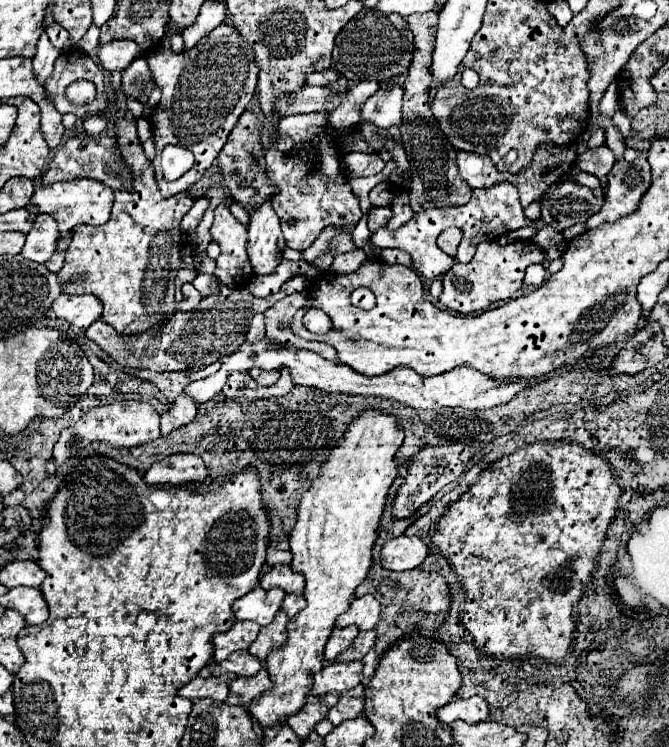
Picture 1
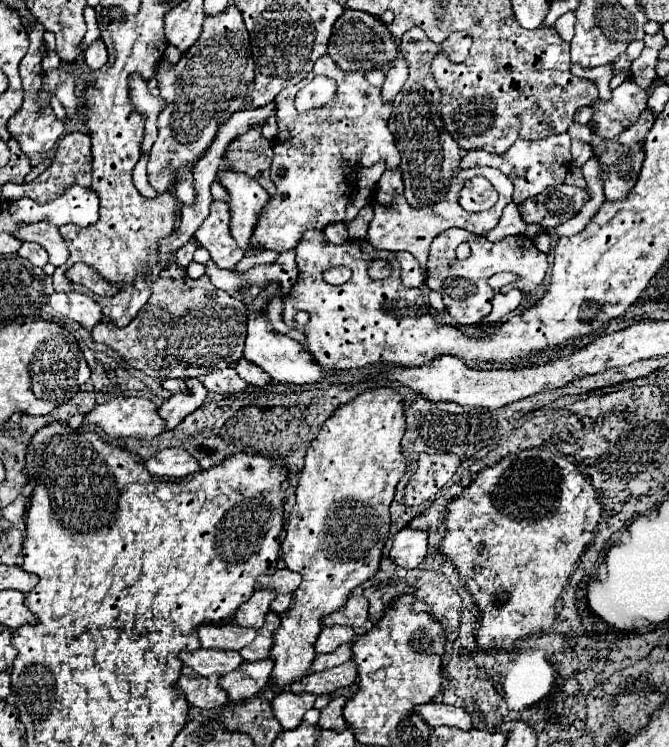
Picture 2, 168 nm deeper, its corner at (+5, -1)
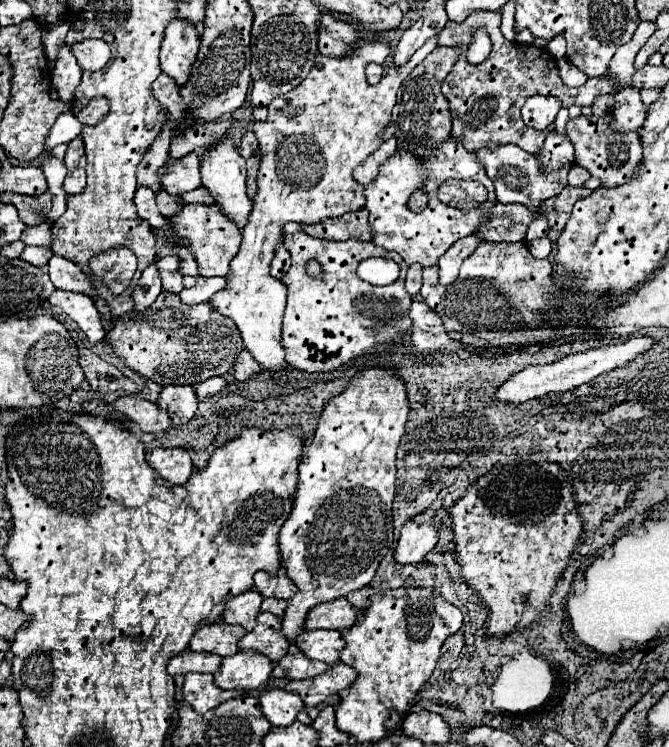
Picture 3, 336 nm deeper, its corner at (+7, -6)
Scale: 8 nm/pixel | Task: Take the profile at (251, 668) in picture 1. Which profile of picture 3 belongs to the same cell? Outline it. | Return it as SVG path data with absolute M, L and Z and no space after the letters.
M187 649L185 653L179 653L169 659L167 673L171 677L175 675L187 675L187 673L215 673L221 665L219 655L209 655L209 653L195 653Z

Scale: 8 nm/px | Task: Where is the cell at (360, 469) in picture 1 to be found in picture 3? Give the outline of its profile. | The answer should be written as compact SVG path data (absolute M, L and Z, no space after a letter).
M371 367L359 371L347 385L347 389L335 395L323 409L317 431L313 439L305 445L299 463L299 481L295 493L295 507L281 527L279 547L283 567L289 579L299 587L299 593L289 601L283 617L285 637L295 641L297 633L303 629L305 615L317 603L327 603L337 597L365 587L381 559L393 545L393 517L391 503L395 493L395 453L397 445L405 433L409 413L409 401L405 391L405 381L389 369Z

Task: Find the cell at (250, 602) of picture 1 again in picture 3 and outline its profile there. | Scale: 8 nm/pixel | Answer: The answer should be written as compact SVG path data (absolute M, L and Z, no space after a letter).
M245 591L233 599L223 609L223 619L225 623L231 625L241 625L245 631L251 631L255 627L255 617L259 613L263 597L257 595L257 591Z

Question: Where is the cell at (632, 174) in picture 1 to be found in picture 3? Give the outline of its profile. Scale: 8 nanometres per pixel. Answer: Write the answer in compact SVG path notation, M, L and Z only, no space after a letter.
M607 113L601 117L579 115L577 119L567 121L567 137L575 147L575 163L587 169L593 177L601 179L603 187L615 187L615 185L627 183L641 159L639 135L635 131L613 133L609 127L611 121L613 121L613 113Z

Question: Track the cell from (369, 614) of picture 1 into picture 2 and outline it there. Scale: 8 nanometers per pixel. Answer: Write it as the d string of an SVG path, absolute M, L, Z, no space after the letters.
M351 596L347 606L343 606L343 610L337 610L333 614L329 614L327 618L323 618L325 626L351 626L355 630L361 630L365 626L369 618L369 604L367 598L363 596Z

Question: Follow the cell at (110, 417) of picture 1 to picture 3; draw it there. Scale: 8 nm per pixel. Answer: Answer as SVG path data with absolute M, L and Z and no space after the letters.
M119 397L113 407L129 417L133 423L141 427L145 433L159 433L171 427L171 417L167 411L159 409L155 403L145 399L133 399L133 397Z

